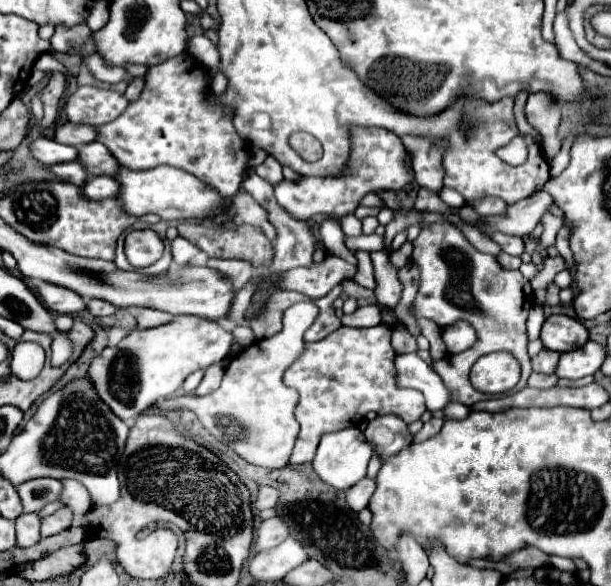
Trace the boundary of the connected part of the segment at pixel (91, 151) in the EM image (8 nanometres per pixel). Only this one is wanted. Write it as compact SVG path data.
M99 141L83 145L79 149L77 159L85 165L85 171L89 177L93 177L93 175L115 175L115 171L119 169L119 163L111 157L111 153Z

